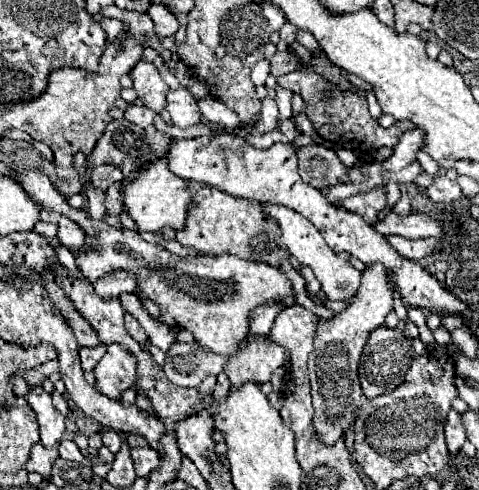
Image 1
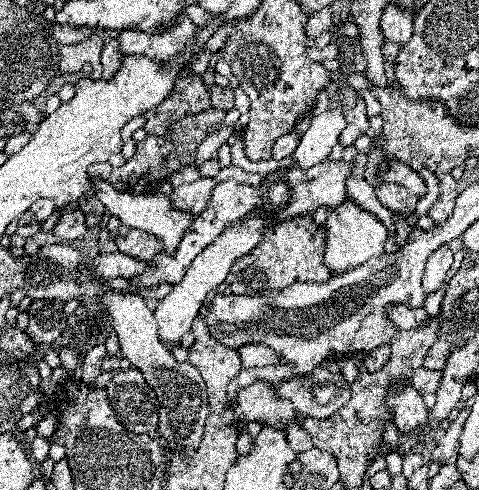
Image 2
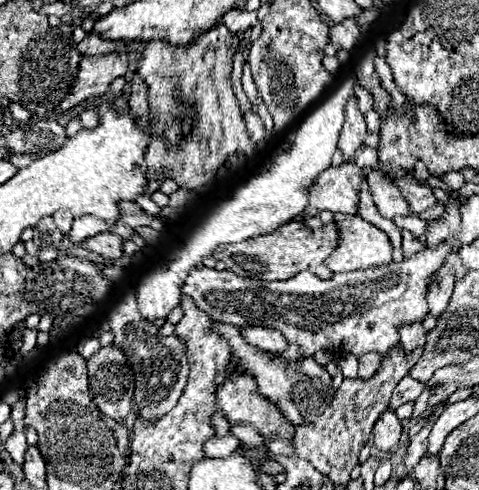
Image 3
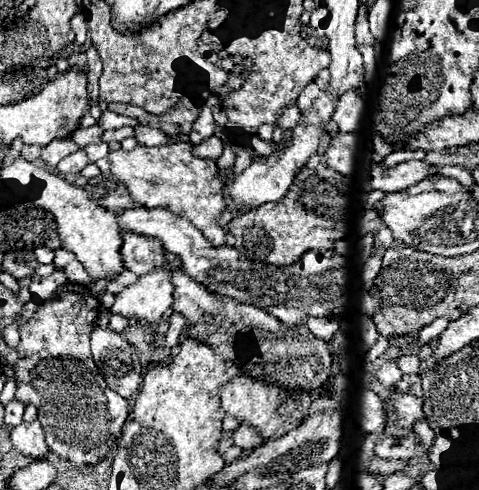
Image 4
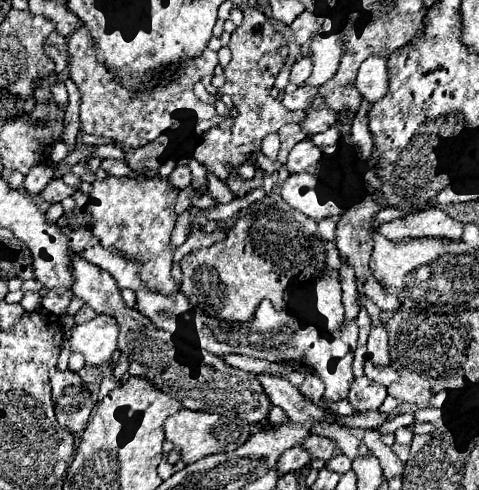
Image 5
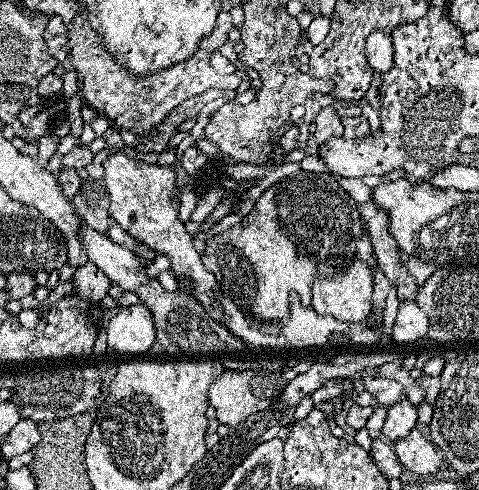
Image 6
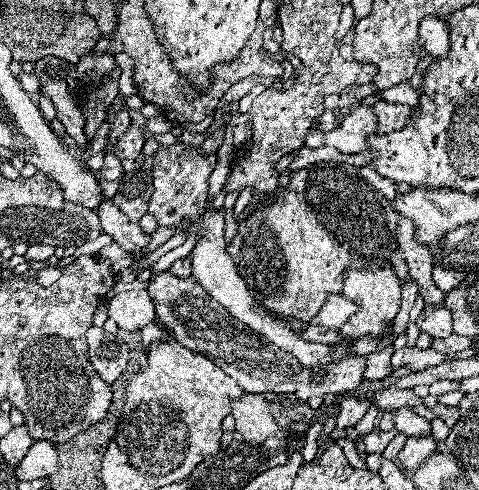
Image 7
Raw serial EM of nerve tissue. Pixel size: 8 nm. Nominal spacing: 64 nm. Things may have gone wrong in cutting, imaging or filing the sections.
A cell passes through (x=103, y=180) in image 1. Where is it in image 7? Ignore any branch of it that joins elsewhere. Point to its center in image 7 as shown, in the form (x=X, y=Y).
(x=393, y=117)

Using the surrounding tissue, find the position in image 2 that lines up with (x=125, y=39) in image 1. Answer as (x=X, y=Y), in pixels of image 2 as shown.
(x=374, y=65)

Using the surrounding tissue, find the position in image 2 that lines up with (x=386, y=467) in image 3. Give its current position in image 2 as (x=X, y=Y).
(x=419, y=457)

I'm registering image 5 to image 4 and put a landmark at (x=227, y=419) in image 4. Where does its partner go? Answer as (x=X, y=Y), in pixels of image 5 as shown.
(x=168, y=437)

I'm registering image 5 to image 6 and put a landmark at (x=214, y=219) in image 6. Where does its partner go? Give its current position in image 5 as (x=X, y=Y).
(x=199, y=238)

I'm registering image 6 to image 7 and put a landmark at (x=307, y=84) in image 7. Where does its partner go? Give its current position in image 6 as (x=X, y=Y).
(x=275, y=99)

